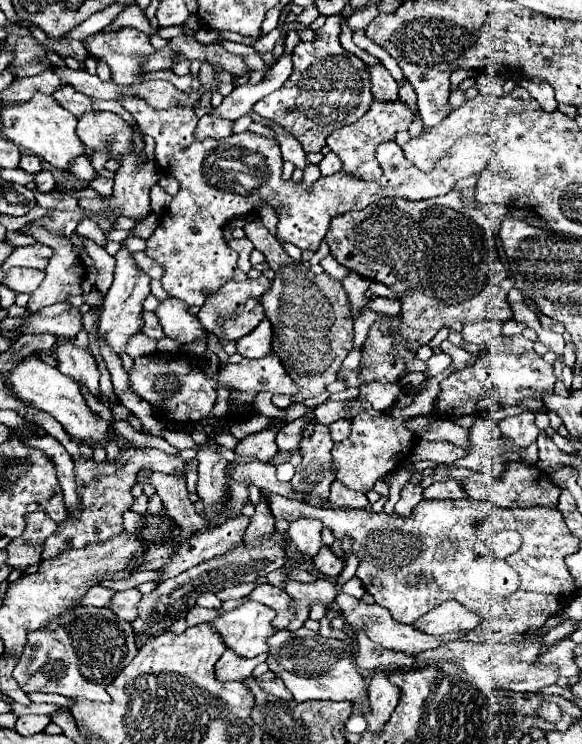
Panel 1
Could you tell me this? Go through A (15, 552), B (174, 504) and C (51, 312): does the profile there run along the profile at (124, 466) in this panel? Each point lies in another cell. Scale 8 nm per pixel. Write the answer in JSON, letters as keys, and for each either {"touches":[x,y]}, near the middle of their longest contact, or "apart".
{"A":{"touches":[46,539]},"B":{"touches":[164,472]},"C":"apart"}

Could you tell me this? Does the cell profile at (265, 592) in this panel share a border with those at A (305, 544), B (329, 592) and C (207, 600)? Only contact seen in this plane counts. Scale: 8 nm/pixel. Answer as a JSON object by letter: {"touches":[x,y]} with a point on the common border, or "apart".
{"A":"apart","B":{"touches":[291,606]},"C":"apart"}

